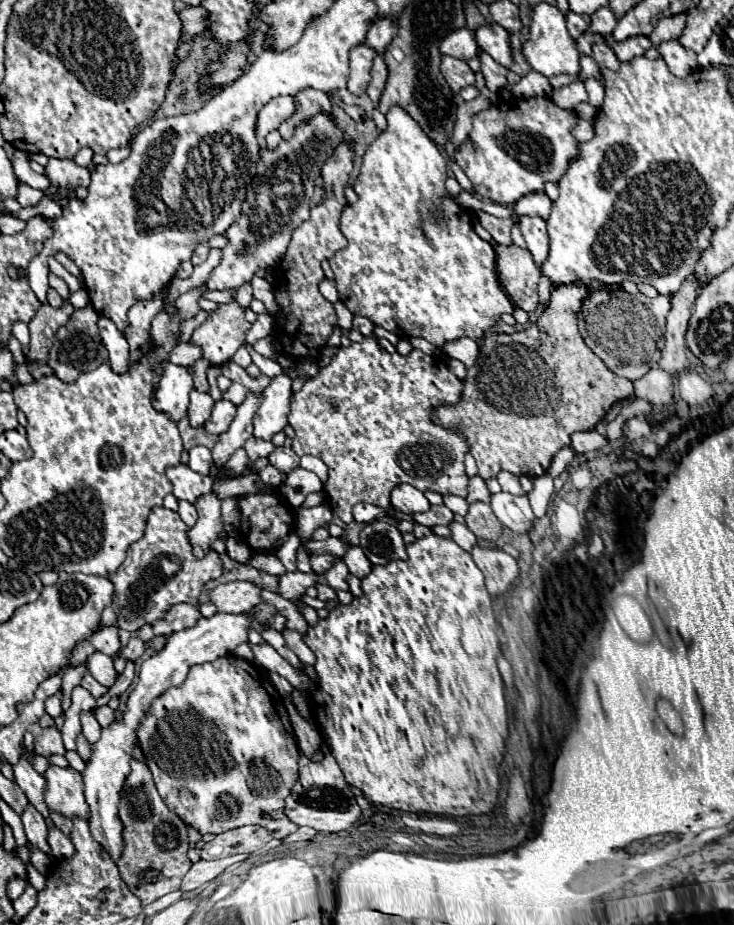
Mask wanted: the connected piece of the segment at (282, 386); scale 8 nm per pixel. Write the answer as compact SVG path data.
M282 374L272 380L272 384L262 392L262 402L254 414L254 436L260 440L272 440L288 424L292 396L292 380Z

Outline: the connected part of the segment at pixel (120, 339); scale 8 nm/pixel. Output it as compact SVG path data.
M100 316L98 330L100 330L100 336L102 336L104 346L110 352L110 366L112 366L112 370L124 372L126 366L128 366L128 342L126 342L124 334L106 316Z

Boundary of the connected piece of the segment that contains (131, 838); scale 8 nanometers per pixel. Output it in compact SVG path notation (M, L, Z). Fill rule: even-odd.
M132 760L130 766L132 772L124 782L124 788L120 792L120 806L118 806L118 816L124 824L122 830L124 852L118 860L118 868L128 888L146 906L156 898L172 890L178 890L180 880L190 870L192 862L186 856L188 852L186 824L160 798L148 766L138 760Z

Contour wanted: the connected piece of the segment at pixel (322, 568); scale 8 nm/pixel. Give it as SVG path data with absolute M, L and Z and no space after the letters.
M324 554L324 556L312 556L310 558L310 564L312 564L312 570L316 572L316 574L324 574L330 566L332 566L332 562L334 562L336 558L334 556L328 556L328 554Z

